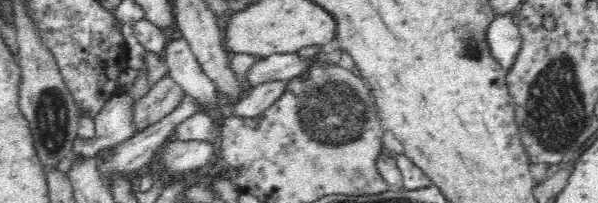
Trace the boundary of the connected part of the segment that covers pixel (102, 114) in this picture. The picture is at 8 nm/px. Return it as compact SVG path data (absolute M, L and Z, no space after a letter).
M119 89L92 118L96 129L94 138L84 140L78 135L73 136L73 154L94 157L102 147L114 148L132 138L136 134L131 123L133 110L134 103L130 103L129 96Z

